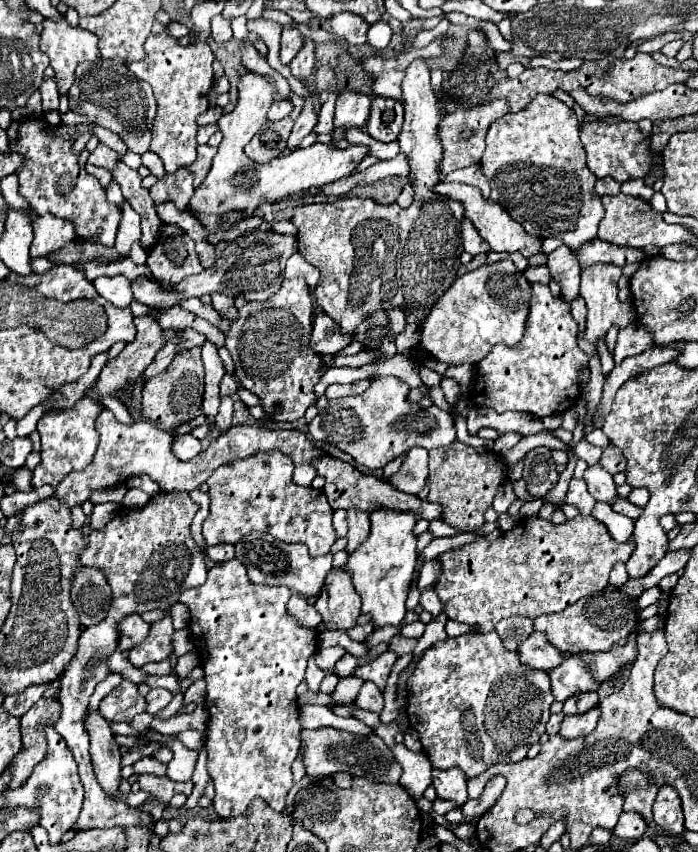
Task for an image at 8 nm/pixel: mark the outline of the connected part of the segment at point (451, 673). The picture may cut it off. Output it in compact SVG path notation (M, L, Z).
M497 631L485 635L467 633L429 647L407 681L407 693L405 711L409 723L419 731L423 753L431 759L431 765L437 769L461 767L467 777L475 777L495 763L525 759L529 747L545 733L545 723L551 715L549 707L555 701L549 675L523 665L515 651L505 649Z

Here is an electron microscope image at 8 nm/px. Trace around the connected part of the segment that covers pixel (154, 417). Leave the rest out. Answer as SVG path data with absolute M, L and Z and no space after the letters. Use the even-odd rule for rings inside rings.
M193 347L193 349L185 349L181 353L177 353L175 361L157 377L149 379L145 383L143 389L143 415L159 425L161 429L173 431L175 427L179 427L181 423L193 419L193 415L199 411L201 407L201 399L203 399L203 381L205 373L203 373L203 363L201 363L201 347Z

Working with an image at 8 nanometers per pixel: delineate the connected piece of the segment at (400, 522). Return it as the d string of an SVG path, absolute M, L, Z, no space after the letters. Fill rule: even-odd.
M375 509L371 513L371 533L355 551L349 553L345 571L351 575L355 591L361 595L361 613L373 615L373 625L399 625L405 617L405 599L409 581L417 563L417 535L413 527L417 517L409 511Z

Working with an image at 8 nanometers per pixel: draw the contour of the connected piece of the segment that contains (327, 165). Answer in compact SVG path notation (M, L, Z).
M247 73L241 77L239 85L239 101L231 113L225 113L217 125L223 133L223 141L219 145L219 153L213 159L213 167L205 181L195 189L195 195L191 197L191 211L193 213L215 213L223 215L227 211L241 211L241 215L251 215L259 209L259 201L265 197L269 201L279 201L279 197L289 197L291 193L301 193L311 187L327 185L331 181L337 181L339 177L349 175L367 155L369 149L365 145L349 143L347 149L337 149L331 145L315 143L307 149L299 149L297 153L273 159L267 165L261 165L257 161L251 161L245 157L243 147L251 141L251 137L261 129L261 125L267 121L267 111L275 99L275 87L271 81L257 73Z

